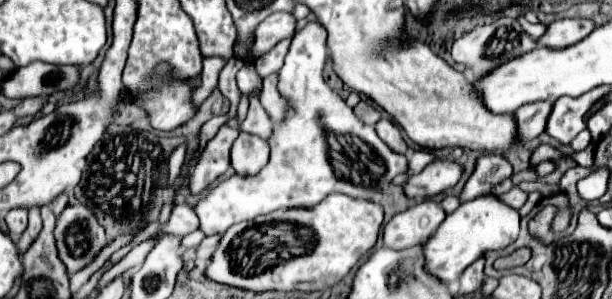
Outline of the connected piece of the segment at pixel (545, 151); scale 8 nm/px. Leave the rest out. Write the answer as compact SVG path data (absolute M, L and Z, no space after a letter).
M542 144L542 146L538 146L538 148L536 148L536 150L532 153L530 168L533 169L541 161L557 160L562 157L564 157L564 154L561 154L560 151L554 150L554 148L546 146L546 144Z

